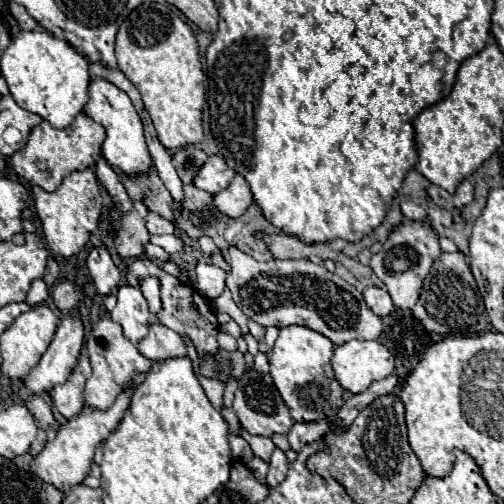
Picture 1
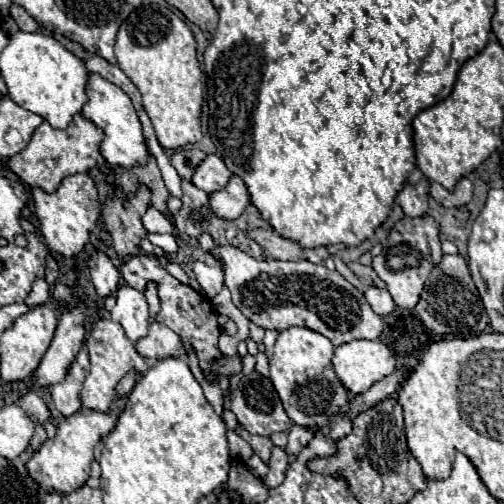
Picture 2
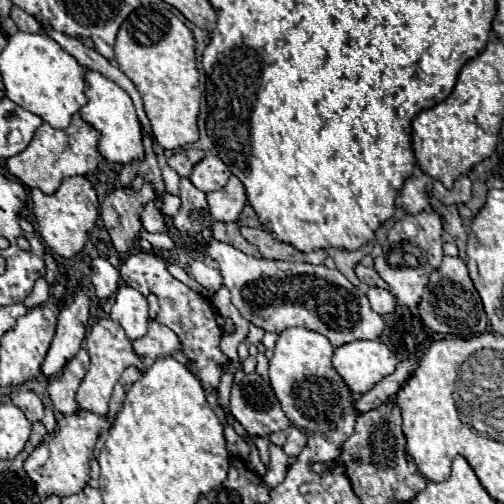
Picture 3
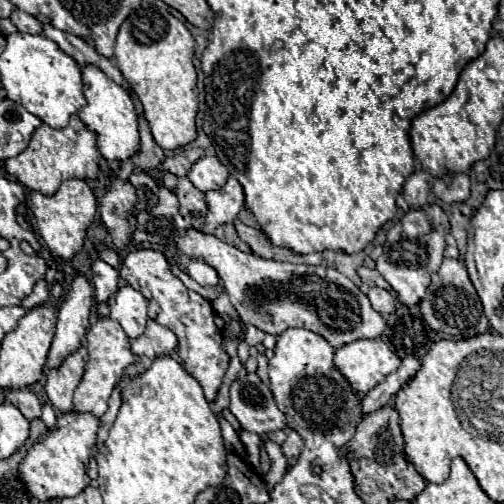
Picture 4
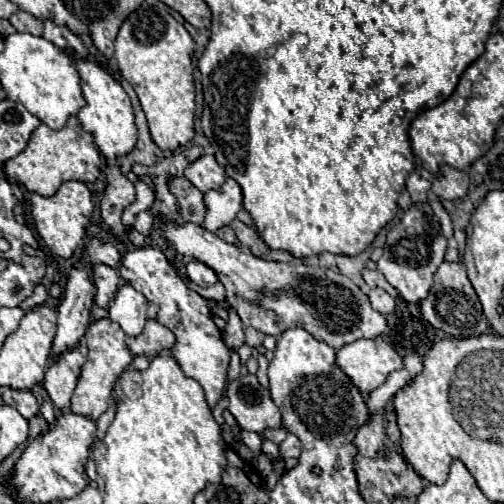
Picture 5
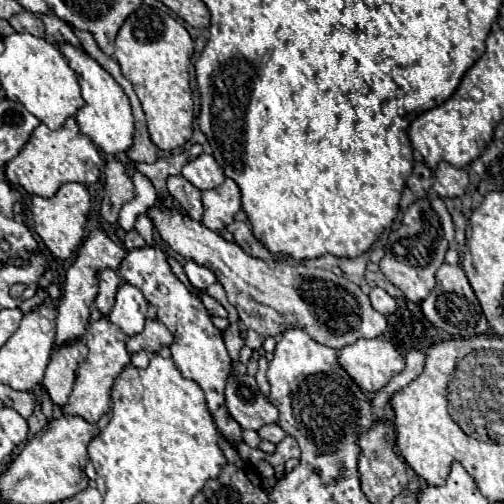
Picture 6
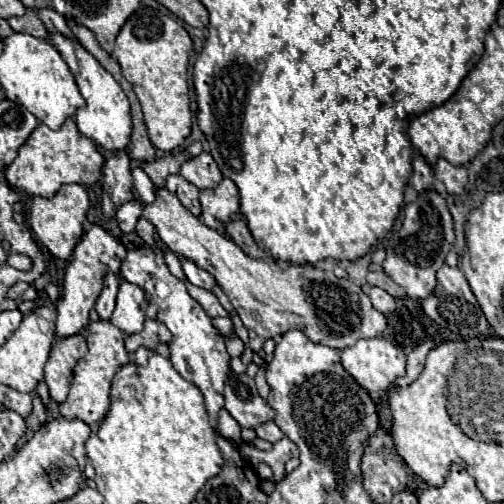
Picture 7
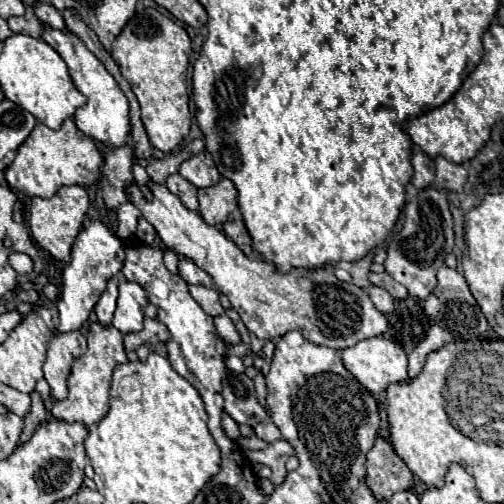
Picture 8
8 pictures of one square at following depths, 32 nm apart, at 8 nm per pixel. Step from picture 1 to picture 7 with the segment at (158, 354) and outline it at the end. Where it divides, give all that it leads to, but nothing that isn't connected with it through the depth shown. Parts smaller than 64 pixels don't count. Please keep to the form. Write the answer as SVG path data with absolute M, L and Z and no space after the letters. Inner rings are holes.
M146 318L142 332L126 336L126 350L128 350L130 354L136 352L140 346L146 346L148 350L156 350L156 346L158 346L160 342L168 344L170 338L172 338L172 334L168 332L168 328L166 328L162 322Z

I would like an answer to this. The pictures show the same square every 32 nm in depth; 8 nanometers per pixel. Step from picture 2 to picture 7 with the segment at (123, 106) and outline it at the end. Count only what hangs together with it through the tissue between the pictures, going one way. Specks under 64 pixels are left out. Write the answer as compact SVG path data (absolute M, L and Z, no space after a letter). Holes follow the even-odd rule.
M60 32L46 34L46 40L60 52L64 62L68 64L70 72L74 74L74 80L78 84L80 94L86 100L86 106L76 110L76 124L78 130L98 142L102 148L116 152L130 144L130 132L132 132L132 120L130 120L130 104L126 94L122 92L120 84L102 68L102 64L78 42L72 38L66 38Z

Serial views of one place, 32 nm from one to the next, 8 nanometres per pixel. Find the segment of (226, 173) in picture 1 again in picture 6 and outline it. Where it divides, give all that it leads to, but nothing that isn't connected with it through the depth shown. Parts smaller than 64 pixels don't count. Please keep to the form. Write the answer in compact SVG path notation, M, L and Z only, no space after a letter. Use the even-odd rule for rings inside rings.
M200 154L196 160L184 164L182 176L192 182L198 190L210 190L224 182L224 172L220 180L220 166L212 158L212 154Z

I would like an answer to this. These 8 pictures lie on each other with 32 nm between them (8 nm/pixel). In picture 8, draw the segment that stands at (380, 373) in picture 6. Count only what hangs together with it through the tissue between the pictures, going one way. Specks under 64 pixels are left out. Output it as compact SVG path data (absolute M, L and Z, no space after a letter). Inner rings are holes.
M374 336L368 340L358 342L352 348L342 350L342 362L350 374L356 376L356 380L368 388L372 394L378 394L386 390L388 384L392 382L404 382L408 378L408 354L400 344L384 338L384 336Z

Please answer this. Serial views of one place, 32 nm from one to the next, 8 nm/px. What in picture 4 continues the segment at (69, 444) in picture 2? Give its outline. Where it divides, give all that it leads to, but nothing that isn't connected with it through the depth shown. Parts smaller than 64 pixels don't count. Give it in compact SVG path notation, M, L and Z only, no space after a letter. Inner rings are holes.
M66 412L58 418L52 430L48 430L44 436L40 436L40 440L36 440L36 444L26 452L20 462L20 480L24 480L24 488L28 488L28 494L32 498L40 502L62 500L80 494L90 484L86 464L96 446L98 426L100 420L92 414Z

